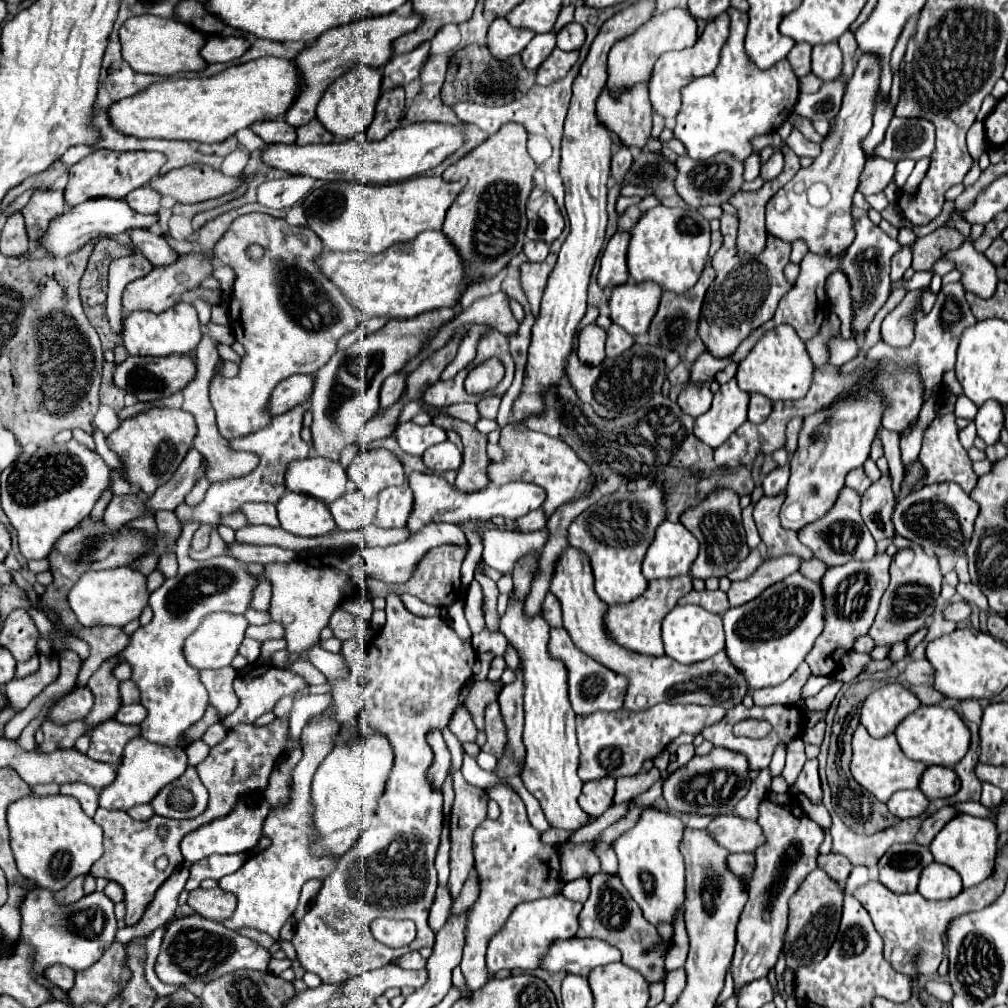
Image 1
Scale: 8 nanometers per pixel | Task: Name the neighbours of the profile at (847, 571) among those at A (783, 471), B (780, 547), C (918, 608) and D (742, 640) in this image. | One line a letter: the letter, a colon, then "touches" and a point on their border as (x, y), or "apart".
A: apart
B: apart
C: touches (882, 595)
D: touches (823, 619)

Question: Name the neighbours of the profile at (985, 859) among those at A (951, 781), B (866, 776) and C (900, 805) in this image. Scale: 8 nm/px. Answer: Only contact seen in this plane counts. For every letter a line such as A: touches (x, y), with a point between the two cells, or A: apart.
A: apart
B: apart
C: apart

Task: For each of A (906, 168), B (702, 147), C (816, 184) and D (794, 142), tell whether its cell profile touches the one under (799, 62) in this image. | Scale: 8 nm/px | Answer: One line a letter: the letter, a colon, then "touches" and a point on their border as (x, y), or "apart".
A: apart
B: touches (791, 68)
C: apart
D: apart

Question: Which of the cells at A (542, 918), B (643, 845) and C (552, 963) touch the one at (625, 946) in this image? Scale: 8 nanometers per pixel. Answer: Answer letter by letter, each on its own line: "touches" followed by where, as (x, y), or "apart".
A: touches (577, 919)
B: touches (634, 901)
C: touches (604, 941)

